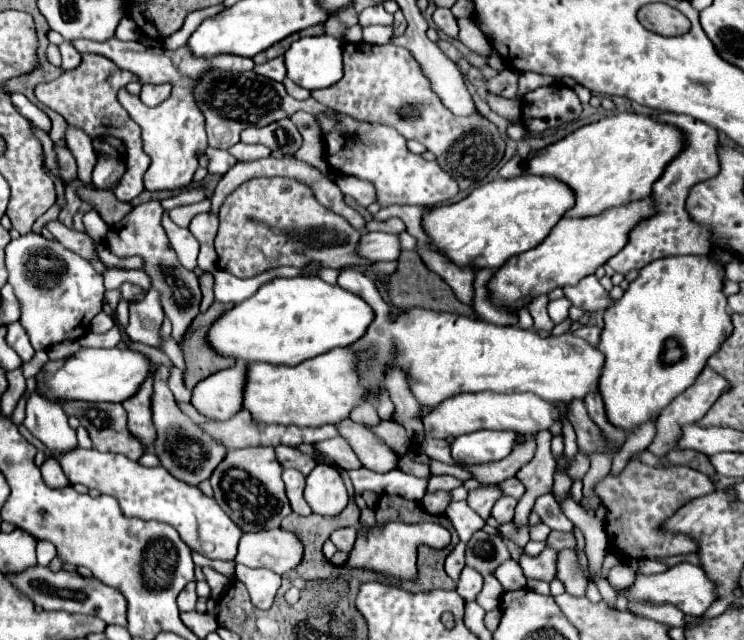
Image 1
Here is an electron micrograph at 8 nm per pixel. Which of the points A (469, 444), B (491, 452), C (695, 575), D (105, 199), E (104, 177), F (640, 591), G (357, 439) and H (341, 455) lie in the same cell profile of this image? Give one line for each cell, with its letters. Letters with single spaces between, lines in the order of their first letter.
A B
C F
D
E
G
H

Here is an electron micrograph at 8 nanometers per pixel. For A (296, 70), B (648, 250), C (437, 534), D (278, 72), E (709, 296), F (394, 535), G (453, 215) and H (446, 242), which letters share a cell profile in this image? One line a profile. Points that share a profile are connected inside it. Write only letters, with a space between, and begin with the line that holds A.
A
B
C F
D
E
G H

